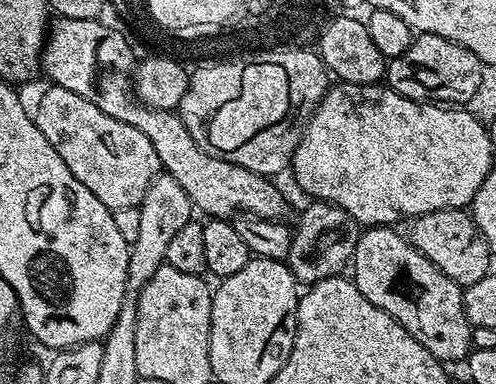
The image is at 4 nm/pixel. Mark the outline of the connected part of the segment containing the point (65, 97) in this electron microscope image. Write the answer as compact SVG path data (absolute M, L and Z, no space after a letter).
M62 86L46 87L37 107L32 107L33 122L39 132L43 132L47 144L59 152L63 164L71 168L71 176L75 176L83 188L95 192L109 210L140 207L147 188L162 173L161 161L155 156L151 140L147 140L139 128L131 128L131 124L99 112L91 100L83 100L83 96L75 96L75 92L67 92Z

